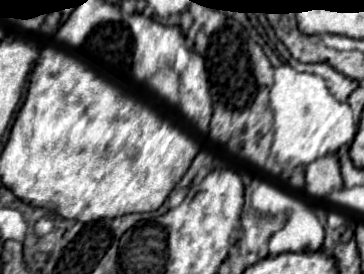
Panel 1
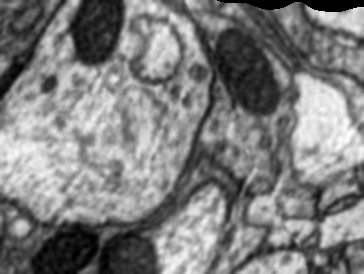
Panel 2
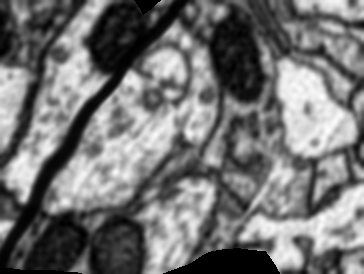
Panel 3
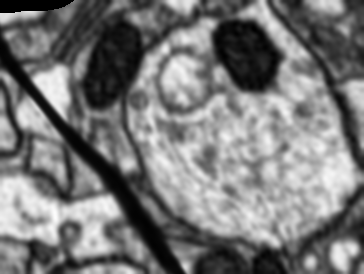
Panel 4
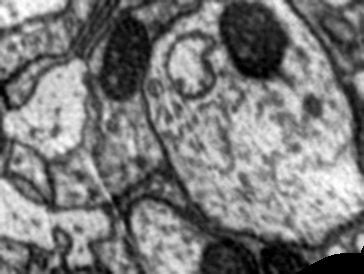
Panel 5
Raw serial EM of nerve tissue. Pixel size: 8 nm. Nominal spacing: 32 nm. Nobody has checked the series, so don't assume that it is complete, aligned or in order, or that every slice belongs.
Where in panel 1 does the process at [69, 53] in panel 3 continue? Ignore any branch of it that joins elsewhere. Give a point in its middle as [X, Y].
[108, 136]

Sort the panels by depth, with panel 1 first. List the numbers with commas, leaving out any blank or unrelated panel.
1, 3, 4, 5, 2

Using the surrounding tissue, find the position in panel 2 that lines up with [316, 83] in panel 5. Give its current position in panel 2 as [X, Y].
[48, 64]

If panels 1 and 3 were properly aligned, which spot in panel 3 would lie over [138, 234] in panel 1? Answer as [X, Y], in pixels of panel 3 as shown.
[111, 234]

